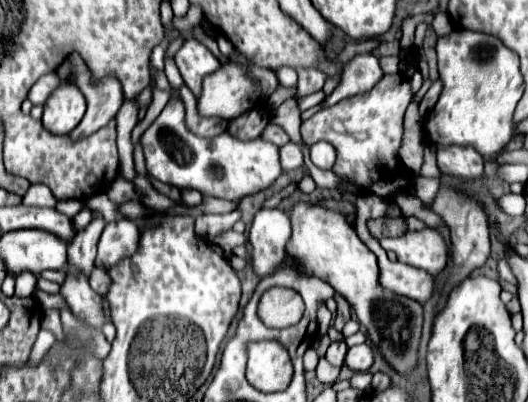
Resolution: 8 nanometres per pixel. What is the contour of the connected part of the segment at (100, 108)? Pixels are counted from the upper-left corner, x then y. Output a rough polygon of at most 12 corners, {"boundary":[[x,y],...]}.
{"boundary":[[76,67],[76,87],[88,101],[84,139],[116,117],[122,87],[116,79],[94,79]]}

